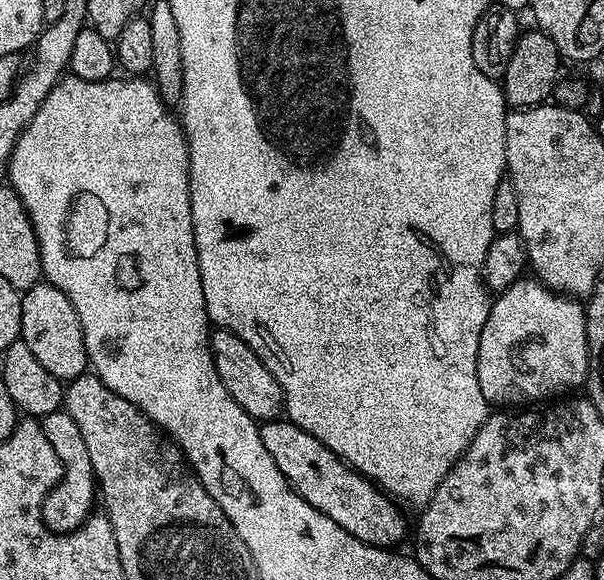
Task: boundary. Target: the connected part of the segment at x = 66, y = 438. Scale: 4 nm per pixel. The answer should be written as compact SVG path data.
M62 408L46 414L41 425L49 444L53 444L53 452L57 452L57 460L63 465L63 475L58 484L52 488L43 501L43 522L48 530L57 534L67 534L75 530L86 518L91 517L97 506L97 483L93 472L93 460L89 460L89 451L85 440L73 416Z

